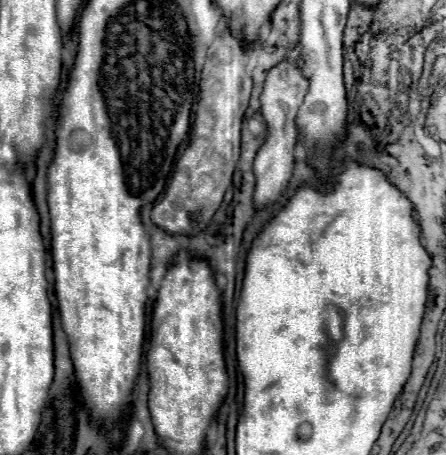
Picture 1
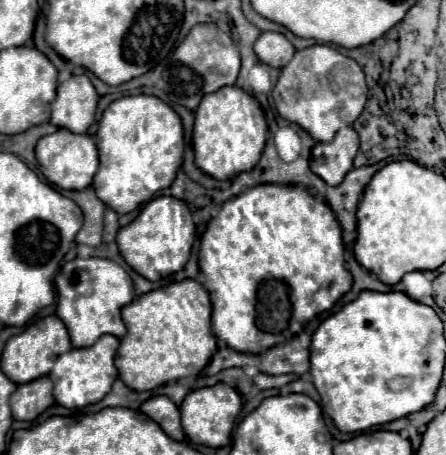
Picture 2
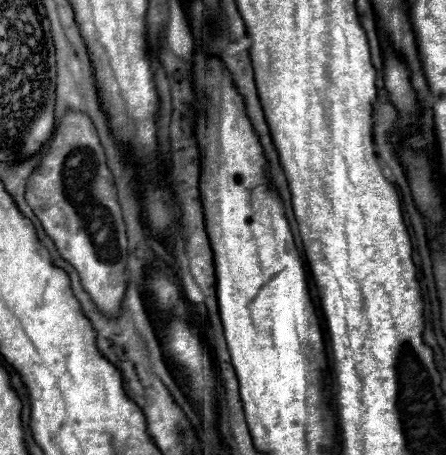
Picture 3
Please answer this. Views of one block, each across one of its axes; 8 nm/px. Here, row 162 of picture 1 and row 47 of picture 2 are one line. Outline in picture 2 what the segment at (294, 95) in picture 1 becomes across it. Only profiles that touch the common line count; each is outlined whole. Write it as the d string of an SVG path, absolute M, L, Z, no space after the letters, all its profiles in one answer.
M264 32L254 44L254 52L262 64L268 64L272 68L284 68L292 56L294 56L294 46L286 40L284 34L280 32Z

